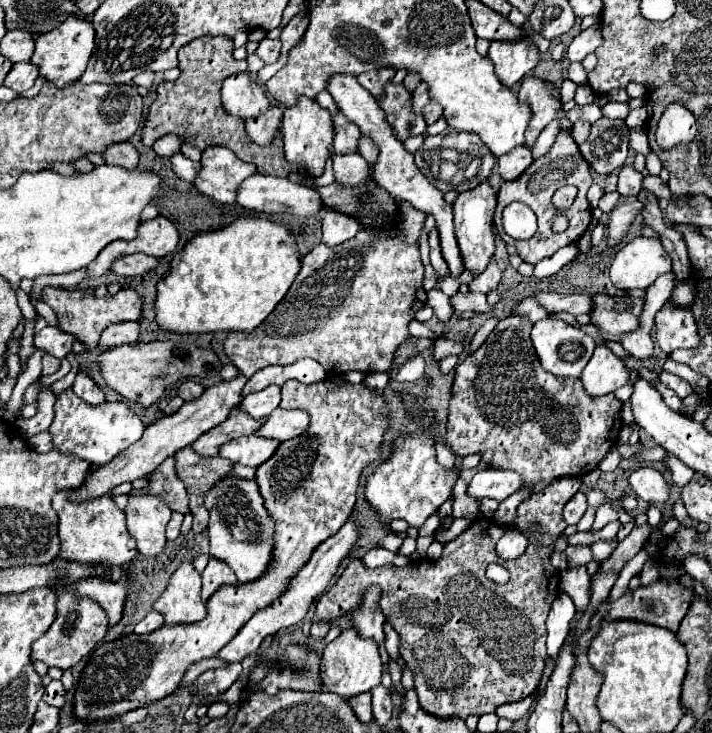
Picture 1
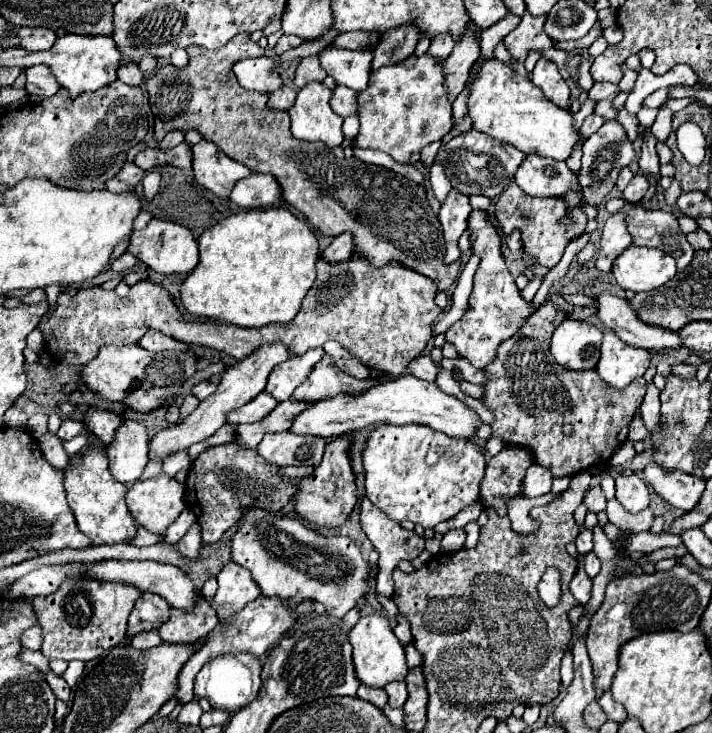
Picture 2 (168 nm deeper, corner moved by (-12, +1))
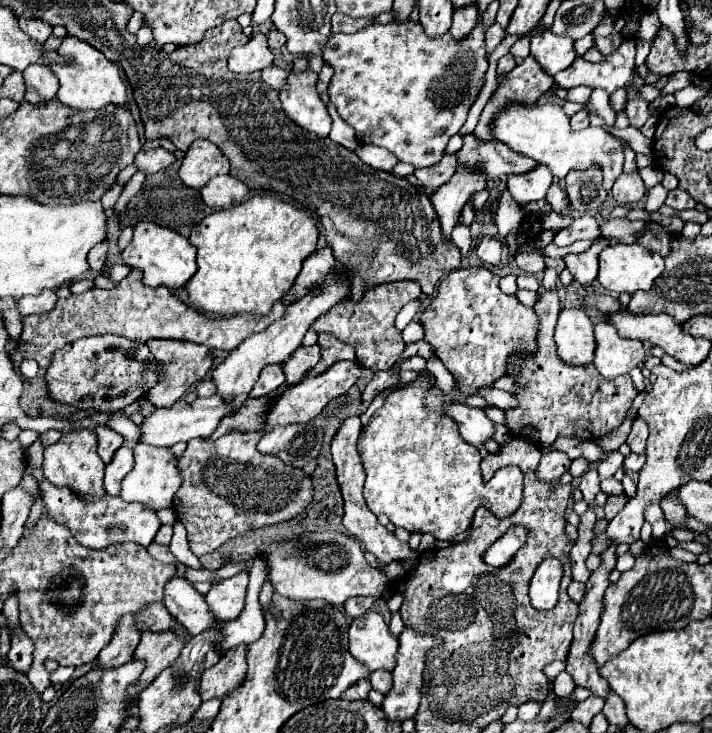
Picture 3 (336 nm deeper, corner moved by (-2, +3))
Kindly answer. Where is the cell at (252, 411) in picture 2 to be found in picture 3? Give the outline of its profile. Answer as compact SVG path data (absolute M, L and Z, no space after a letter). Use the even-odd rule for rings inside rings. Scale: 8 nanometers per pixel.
M212 395L208 399L198 397L192 405L186 403L184 399L180 399L172 407L156 409L156 413L146 417L146 421L140 429L142 431L142 441L150 443L150 445L158 445L158 447L172 447L178 441L188 443L190 439L196 439L196 437L210 437L216 431L222 417L226 417L228 413L238 411L246 403L246 399L248 399L248 395L236 395L230 403L226 403L226 401L222 401L222 397Z

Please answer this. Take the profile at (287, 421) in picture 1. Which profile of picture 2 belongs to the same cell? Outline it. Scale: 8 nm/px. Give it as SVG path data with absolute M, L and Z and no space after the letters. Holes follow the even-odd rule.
M402 375L398 379L384 381L376 387L364 391L364 395L336 395L332 399L316 401L304 413L294 419L292 433L298 435L318 435L318 437L336 437L344 433L356 433L368 425L390 423L390 425L406 425L420 423L428 425L436 431L442 431L450 437L474 437L476 429L482 425L480 417L468 409L454 395L444 393L434 381L422 381L412 375Z

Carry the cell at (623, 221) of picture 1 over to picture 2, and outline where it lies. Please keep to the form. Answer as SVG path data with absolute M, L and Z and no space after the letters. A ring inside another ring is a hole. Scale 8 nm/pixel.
M616 213L612 215L604 229L602 229L602 239L600 239L600 245L598 245L598 251L594 255L594 265L598 271L602 273L608 273L614 259L626 249L630 247L632 239L630 239L630 233L624 225L624 213Z

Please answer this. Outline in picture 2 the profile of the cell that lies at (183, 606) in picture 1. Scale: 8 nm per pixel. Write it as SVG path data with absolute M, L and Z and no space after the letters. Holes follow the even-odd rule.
M200 597L198 601L200 603L194 607L192 613L172 609L170 619L158 629L158 635L164 643L192 645L208 637L208 633L216 627L218 617L204 597Z

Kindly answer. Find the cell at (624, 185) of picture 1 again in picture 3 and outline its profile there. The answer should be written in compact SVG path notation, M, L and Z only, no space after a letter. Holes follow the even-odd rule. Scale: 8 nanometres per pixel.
M638 171L636 173L630 173L630 175L622 173L618 177L618 181L614 183L614 187L612 187L612 195L622 205L640 201L642 195L644 195L644 181L640 179Z

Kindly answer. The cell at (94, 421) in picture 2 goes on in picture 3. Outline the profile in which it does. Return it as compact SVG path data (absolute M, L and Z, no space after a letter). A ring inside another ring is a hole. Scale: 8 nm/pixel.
M98 425L94 431L98 435L98 455L102 457L104 463L110 463L114 451L124 443L124 439L122 439L122 435L118 435L108 425Z

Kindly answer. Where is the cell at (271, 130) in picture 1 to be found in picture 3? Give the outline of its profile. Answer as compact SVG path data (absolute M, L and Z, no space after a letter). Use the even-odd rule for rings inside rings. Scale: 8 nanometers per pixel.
M276 65L262 71L262 79L276 91L282 91L282 87L286 85L286 77L288 77L288 71L284 71L282 67L276 67Z

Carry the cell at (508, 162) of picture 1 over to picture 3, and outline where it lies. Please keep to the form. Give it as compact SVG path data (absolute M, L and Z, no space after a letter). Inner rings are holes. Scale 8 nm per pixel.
M538 163L528 173L510 175L506 185L508 185L508 191L514 197L514 201L520 205L526 205L526 203L544 199L548 187L552 185L552 173L544 163Z

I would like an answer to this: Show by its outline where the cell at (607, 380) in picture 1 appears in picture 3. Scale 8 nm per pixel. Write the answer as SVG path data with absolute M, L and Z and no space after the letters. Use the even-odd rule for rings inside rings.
M610 323L596 325L596 353L592 363L606 379L626 375L640 361L644 361L644 357L644 343L620 337Z

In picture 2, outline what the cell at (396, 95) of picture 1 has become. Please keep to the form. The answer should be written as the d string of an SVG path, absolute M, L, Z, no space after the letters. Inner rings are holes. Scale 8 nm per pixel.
M428 53L410 55L400 63L370 71L368 87L356 93L356 101L360 133L354 145L384 151L398 163L408 163L412 153L420 153L422 147L440 141L454 125L448 91L444 91L442 63L436 63Z

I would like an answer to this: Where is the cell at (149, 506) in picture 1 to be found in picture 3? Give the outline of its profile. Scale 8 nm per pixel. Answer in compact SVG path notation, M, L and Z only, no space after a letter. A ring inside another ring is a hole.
M140 443L140 445L134 447L134 457L136 457L136 465L128 473L128 477L122 479L120 497L124 501L128 501L128 503L132 503L132 501L144 503L152 511L160 511L160 509L172 507L172 499L174 499L176 491L180 489L182 479L178 475L178 467L176 467L176 461L174 461L174 455L170 453L170 449L152 447L152 445Z

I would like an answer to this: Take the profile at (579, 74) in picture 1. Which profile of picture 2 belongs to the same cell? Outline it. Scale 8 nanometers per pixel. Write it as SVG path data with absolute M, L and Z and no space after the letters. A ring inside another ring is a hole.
M594 83L594 87L588 91L588 98L594 101L614 99L620 92L618 85L612 83Z

